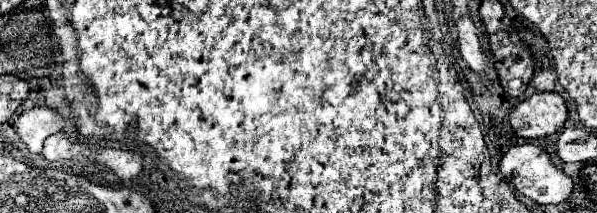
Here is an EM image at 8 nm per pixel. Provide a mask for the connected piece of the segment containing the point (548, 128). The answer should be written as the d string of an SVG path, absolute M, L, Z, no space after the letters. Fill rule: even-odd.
M534 93L518 103L510 113L510 123L518 137L546 137L564 127L568 103L558 93Z

